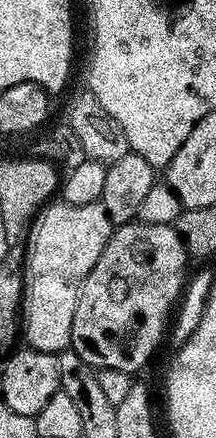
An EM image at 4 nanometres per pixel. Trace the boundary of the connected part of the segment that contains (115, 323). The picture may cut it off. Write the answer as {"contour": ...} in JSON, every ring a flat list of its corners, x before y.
{"contour":[[135,220,133,222,127,222,125,226,117,227,111,233,104,252,100,252,100,260,96,260,96,264,88,272,88,276,80,288,80,296,76,300,76,316,72,316,72,336,70,337,69,349,76,351,80,356,80,360,84,360,89,366,95,367,98,370,122,370,126,374,133,375,135,373,134,370,140,369,153,356,154,349,157,348,158,341,162,338,162,333,164,335,167,333,168,320,166,324,166,317,171,317,176,303,182,298,184,283,188,278,188,273,186,274,186,262,188,263,186,246,173,225,148,224,147,222]]}

